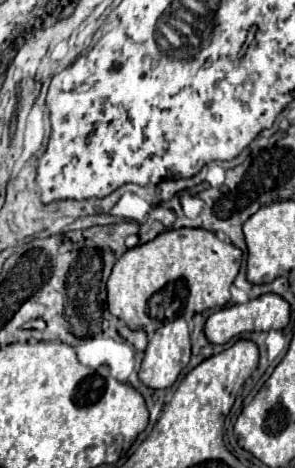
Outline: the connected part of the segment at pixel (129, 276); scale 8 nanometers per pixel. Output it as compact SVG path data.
M167 229L153 241L125 251L107 281L109 311L131 329L145 329L153 335L165 321L181 315L195 315L203 309L225 307L243 253L233 243L221 241L207 229Z

